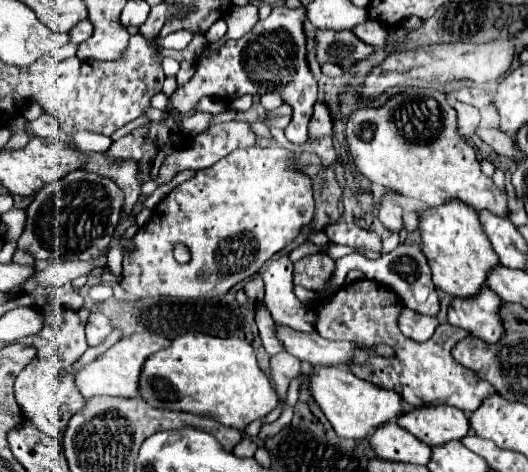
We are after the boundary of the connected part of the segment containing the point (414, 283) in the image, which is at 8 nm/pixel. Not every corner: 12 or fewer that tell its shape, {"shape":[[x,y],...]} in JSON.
{"shape":[[421,244],[371,260],[359,252],[337,260],[337,280],[359,268],[391,288],[403,306],[439,314],[437,290]]}

